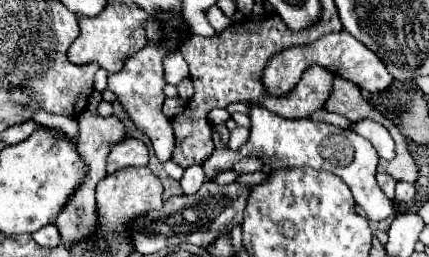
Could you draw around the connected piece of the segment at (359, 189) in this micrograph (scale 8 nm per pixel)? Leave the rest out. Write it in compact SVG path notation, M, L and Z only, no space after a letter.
M250 103L250 115L256 115L256 125L252 125L250 141L242 145L238 151L230 151L228 147L214 151L206 163L206 177L216 175L218 171L230 171L236 161L242 157L258 157L272 169L290 169L290 167L312 167L338 175L352 191L356 205L366 213L370 221L382 221L394 215L392 201L382 193L376 183L376 165L378 155L372 143L360 137L354 131L344 131L340 127L332 127L326 123L314 123L310 119L284 119L260 105Z

